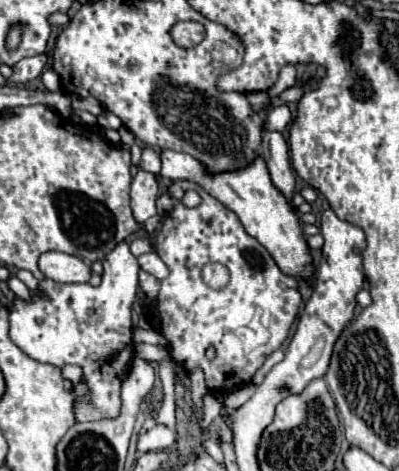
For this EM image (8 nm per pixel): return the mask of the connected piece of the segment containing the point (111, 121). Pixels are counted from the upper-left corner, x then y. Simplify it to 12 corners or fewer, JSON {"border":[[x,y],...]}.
{"border":[[113,112],[99,114],[101,128],[119,130],[123,126]]}

